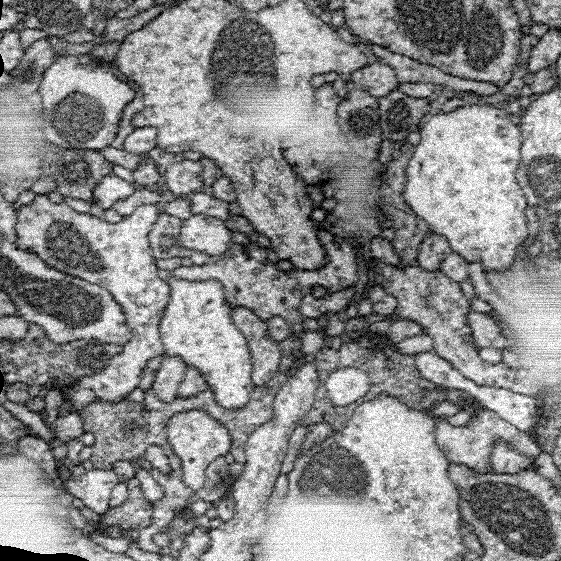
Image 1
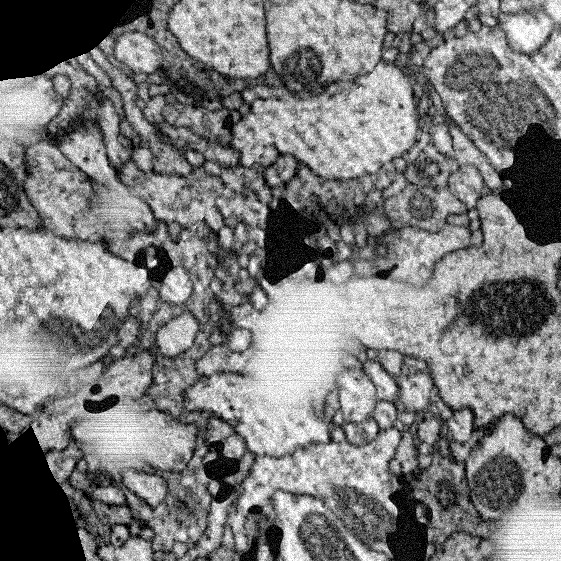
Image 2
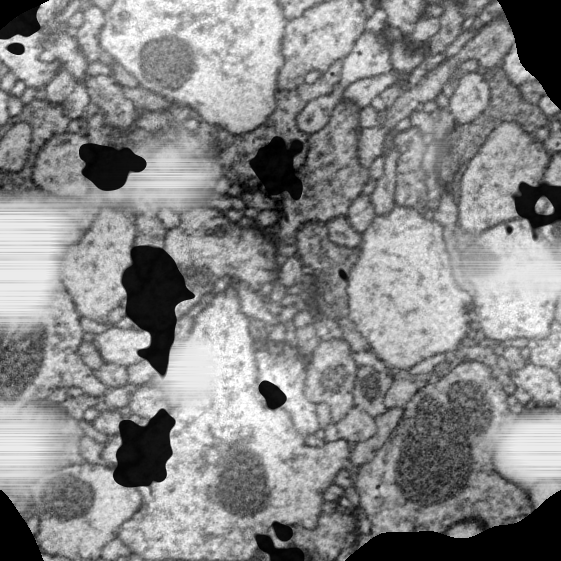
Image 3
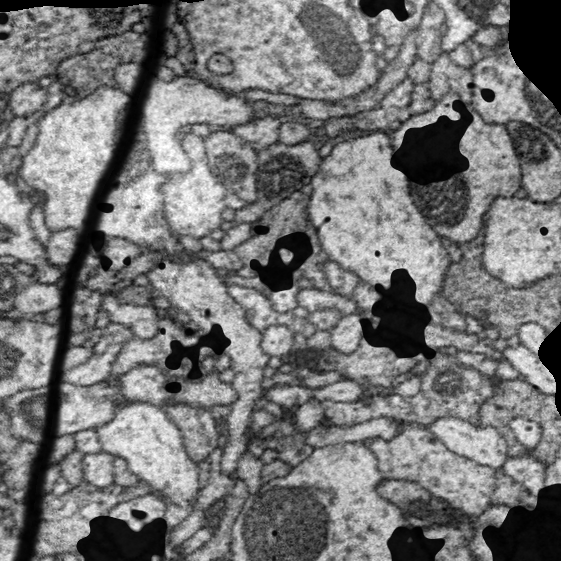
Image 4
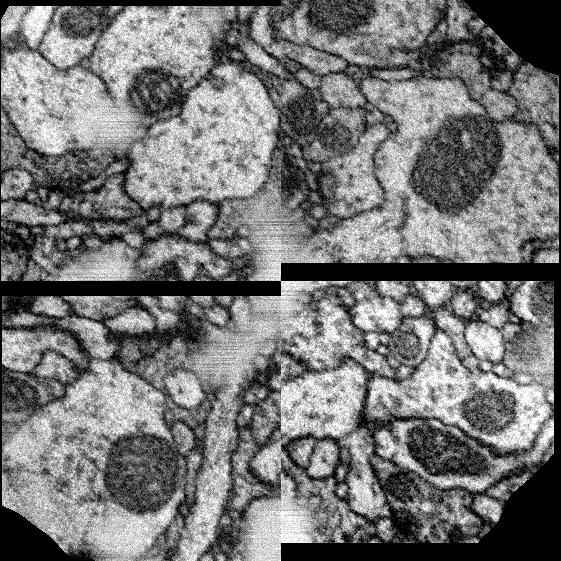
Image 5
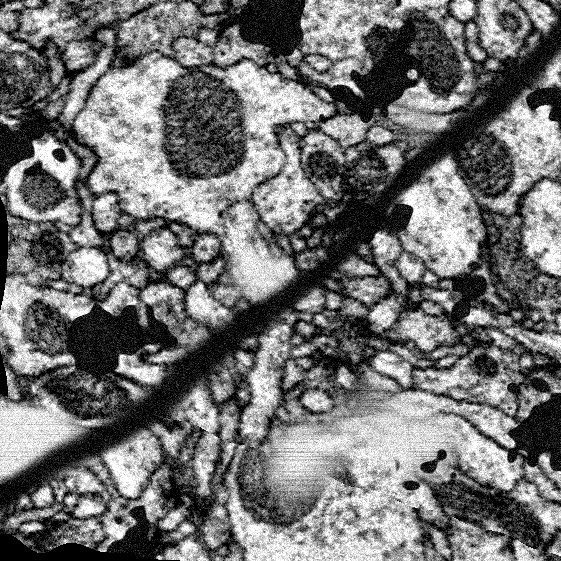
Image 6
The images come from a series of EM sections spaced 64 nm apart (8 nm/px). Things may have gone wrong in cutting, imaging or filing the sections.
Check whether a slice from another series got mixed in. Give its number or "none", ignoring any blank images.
none

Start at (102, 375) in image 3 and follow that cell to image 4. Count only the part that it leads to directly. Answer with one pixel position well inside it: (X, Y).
(104, 281)

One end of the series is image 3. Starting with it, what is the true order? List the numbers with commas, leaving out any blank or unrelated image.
3, 2, 1, 5, 6, 4

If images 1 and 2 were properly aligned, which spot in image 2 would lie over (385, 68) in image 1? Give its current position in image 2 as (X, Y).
(471, 173)

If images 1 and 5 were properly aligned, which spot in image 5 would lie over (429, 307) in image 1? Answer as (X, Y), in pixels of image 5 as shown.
(168, 265)

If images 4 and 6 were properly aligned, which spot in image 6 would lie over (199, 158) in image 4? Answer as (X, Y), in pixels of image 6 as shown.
(291, 154)

